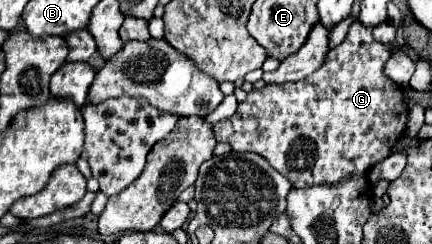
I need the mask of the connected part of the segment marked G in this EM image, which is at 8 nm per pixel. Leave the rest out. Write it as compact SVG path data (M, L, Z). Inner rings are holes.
M354 20L354 22L350 24L350 30L348 30L344 42L342 42L340 46L332 48L332 52L328 54L328 58L326 58L328 66L322 66L322 68L316 70L310 78L300 80L300 82L288 82L288 84L266 84L266 86L260 88L260 90L252 90L252 92L248 94L248 98L246 98L244 102L238 104L238 110L236 110L236 114L234 114L232 118L214 124L216 140L218 140L218 142L226 142L226 144L230 144L234 152L256 152L256 154L264 156L264 158L270 162L270 166L276 168L282 176L286 176L286 178L292 182L292 186L296 186L296 188L314 186L314 184L338 184L338 182L344 180L344 178L360 176L360 174L368 172L376 162L384 160L384 158L392 152L392 148L394 148L394 140L406 130L408 108L406 108L406 104L404 104L404 92L402 92L402 88L400 88L396 82L388 80L388 78L384 76L384 64L388 62L390 56L392 56L392 44L382 44L382 42L374 40L374 38L372 38L372 30L370 30L370 28L364 28L364 24L360 24L358 20Z

